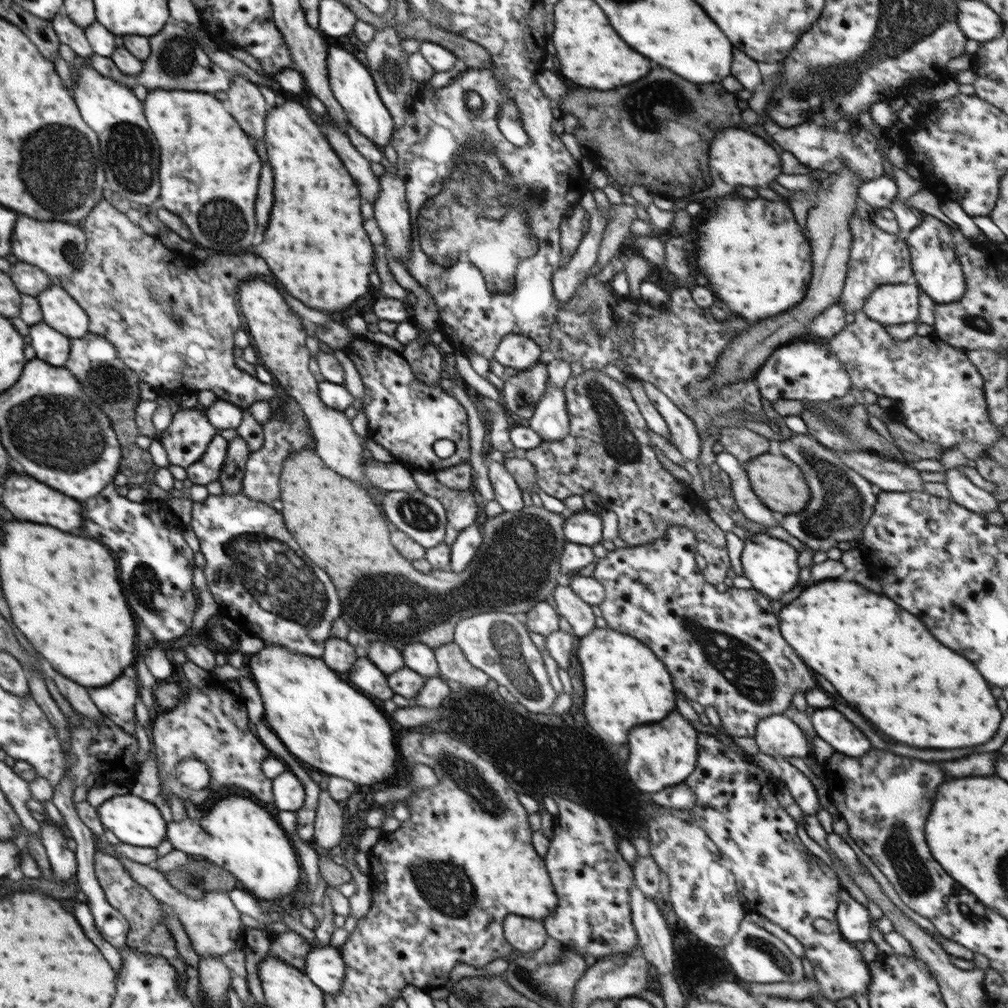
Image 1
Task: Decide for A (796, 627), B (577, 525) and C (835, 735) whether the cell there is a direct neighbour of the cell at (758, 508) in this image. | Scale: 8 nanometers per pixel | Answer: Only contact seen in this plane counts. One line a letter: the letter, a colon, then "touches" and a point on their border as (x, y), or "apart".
A: apart
B: apart
C: apart

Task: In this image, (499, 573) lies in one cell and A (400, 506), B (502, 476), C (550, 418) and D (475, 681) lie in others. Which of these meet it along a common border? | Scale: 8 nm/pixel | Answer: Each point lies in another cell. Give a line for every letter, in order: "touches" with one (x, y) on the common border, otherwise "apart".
A: touches (386, 520)
B: touches (514, 511)
C: apart
D: touches (442, 644)

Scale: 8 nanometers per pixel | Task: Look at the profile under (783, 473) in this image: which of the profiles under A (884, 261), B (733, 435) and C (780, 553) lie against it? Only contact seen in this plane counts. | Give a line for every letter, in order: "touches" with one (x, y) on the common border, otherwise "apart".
A: apart
B: touches (755, 456)
C: apart

